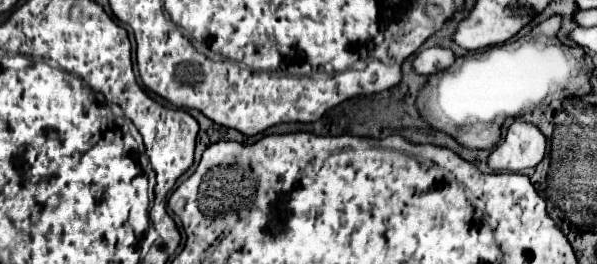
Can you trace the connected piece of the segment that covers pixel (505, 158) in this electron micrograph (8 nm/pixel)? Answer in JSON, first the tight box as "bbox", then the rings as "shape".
{"bbox":[489,119,547,171],"shape":[[[517,119],[505,139],[489,155],[493,171],[523,171],[535,167],[545,155],[547,139],[537,125]]]}

